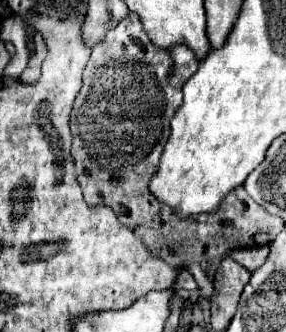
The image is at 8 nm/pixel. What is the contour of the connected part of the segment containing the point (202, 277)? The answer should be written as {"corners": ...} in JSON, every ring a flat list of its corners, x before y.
{"corners":[[191,264,191,266,187,266,187,270,195,276,195,280,197,280,197,286,199,286,199,292,201,292,201,296,205,296,205,298,209,298,211,294,213,294,213,284,211,284,211,278,199,268,199,264]]}

